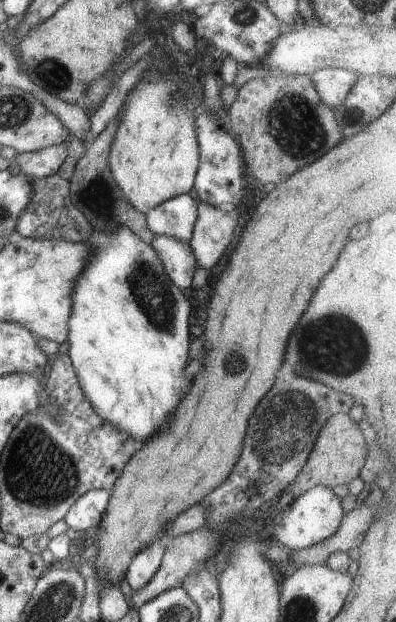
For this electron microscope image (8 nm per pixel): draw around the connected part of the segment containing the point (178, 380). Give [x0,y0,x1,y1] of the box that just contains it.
[68,225,190,447]

